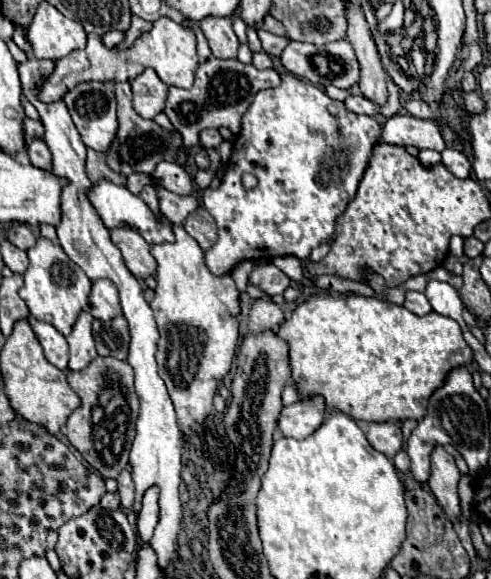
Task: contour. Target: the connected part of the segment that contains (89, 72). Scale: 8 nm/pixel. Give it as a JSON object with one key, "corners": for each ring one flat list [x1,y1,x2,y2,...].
{"corners":[[158,18,152,24,152,30,142,34,132,48,128,50,108,50,98,36,88,36,88,44,84,50,74,50,66,58,56,60,56,68,52,76,42,84,40,100,42,102,56,102,62,98,70,88,74,88,80,82,88,80,134,80,144,68,154,68,160,80,168,86,178,88,190,88,194,82,194,72,198,66,198,54,196,54,196,38,190,30,182,28,180,24,172,22,170,18]]}

